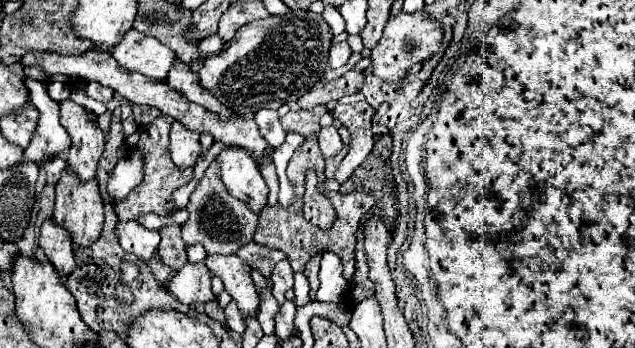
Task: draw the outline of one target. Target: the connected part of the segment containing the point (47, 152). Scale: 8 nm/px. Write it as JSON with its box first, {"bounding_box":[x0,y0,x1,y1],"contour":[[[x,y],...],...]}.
{"bounding_box":[25,80,71,166],"contour":[[[27,80],[27,88],[31,92],[31,102],[35,102],[35,108],[39,110],[39,122],[31,144],[25,150],[25,160],[41,166],[43,162],[65,154],[71,148],[71,140],[67,130],[59,124],[59,104],[47,94],[45,84]]]}

